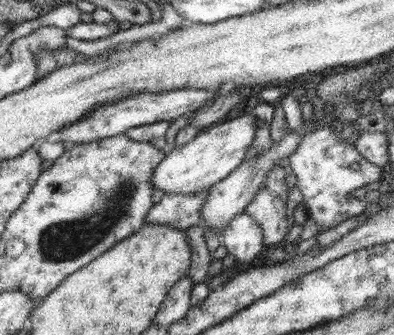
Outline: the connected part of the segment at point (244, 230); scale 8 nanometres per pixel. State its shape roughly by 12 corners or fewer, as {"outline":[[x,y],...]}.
{"outline":[[238,214],[220,233],[235,261],[262,251],[262,228]]}

